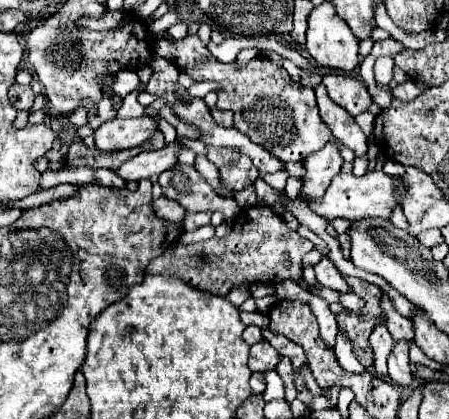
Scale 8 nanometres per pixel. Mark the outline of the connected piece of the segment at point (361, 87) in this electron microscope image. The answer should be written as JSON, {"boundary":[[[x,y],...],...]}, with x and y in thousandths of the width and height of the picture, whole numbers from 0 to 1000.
{"boundary":[[[728,177],[719,181],[719,200],[746,248],[768,258],[782,277],[795,277],[822,258],[826,224],[817,220],[813,200],[786,181],[768,177]]]}

